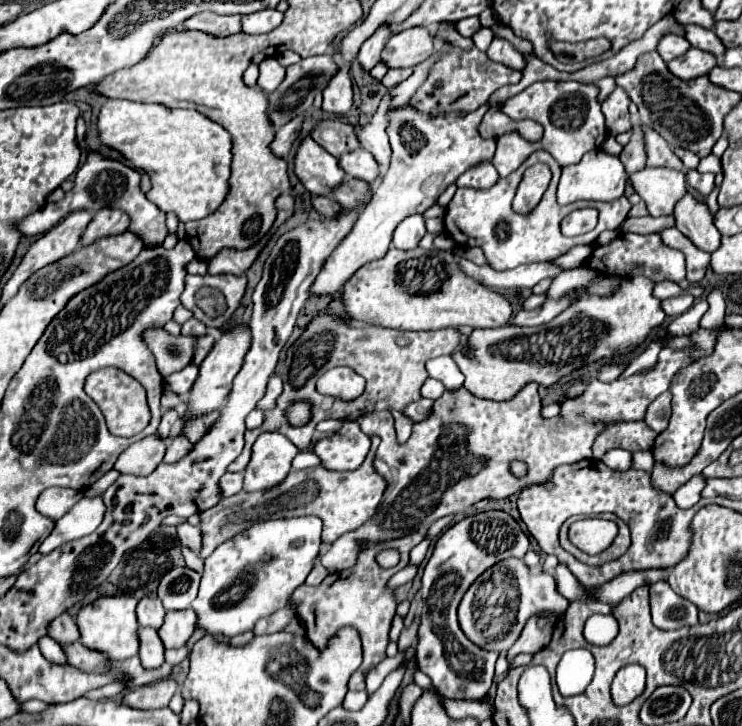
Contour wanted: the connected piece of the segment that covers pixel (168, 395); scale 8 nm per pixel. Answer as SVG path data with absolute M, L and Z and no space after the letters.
M164 390L164 394L162 394L162 408L164 408L164 410L176 408L176 406L180 406L180 404L184 404L184 400L182 400L178 394L174 394L174 392L170 392L170 390Z

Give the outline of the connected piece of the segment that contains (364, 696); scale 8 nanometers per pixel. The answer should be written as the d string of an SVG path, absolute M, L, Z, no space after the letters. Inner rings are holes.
M362 690L362 692L348 692L346 694L346 700L344 700L344 708L346 710L360 710L368 700L368 692Z

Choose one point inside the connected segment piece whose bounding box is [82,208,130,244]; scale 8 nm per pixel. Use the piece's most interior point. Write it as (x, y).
(107, 221)

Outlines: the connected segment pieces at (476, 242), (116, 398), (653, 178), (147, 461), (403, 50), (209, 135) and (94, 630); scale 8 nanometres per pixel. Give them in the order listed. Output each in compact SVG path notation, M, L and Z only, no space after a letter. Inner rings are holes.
M534 152L534 156L530 156L526 160L526 164L522 164L522 168L518 168L516 172L512 172L506 178L500 178L492 188L486 190L478 190L478 188L458 188L454 198L450 200L448 208L446 208L446 218L444 218L444 226L446 232L454 238L454 242L458 246L480 246L484 250L484 256L488 260L488 266L502 272L502 270L512 270L520 264L532 264L532 262L548 262L548 260L556 260L558 256L566 254L572 246L576 244L592 244L600 232L604 230L616 230L617 234L621 233L618 226L628 218L628 210L630 210L630 202L626 196L612 200L612 202L576 202L570 206L560 206L556 202L556 182L560 178L560 166L558 162L548 154L548 152ZM544 162L550 166L552 170L552 182L548 186L548 190L544 192L542 200L538 202L538 206L534 210L530 210L528 214L518 214L512 212L512 200L516 194L516 188L522 180L522 174L528 166ZM576 208L596 208L600 212L600 220L598 226L588 232L582 234L578 238L566 238L560 232L560 220L570 214Z
M102 368L98 372L92 372L92 376L88 376L88 380L86 380L84 390L104 412L108 430L112 434L128 438L128 436L142 432L148 426L150 410L146 404L146 390L142 388L142 384L138 380L134 380L126 372L116 370L116 368Z
M644 168L630 176L630 182L652 216L672 214L676 202L688 194L684 172L668 168Z
M148 436L134 446L130 446L114 464L114 468L122 474L146 476L150 474L164 458L166 444L158 436Z
M414 26L394 34L382 50L388 68L408 68L424 62L436 52L436 38L426 26Z
M108 100L98 114L100 138L122 152L132 168L150 172L152 190L146 194L164 214L174 212L180 222L200 220L226 200L232 164L232 136L198 110L166 108L132 100Z
M102 596L94 604L88 604L78 614L80 640L94 650L106 652L112 660L126 660L138 654L138 620L136 620L136 604L138 600L132 596Z

